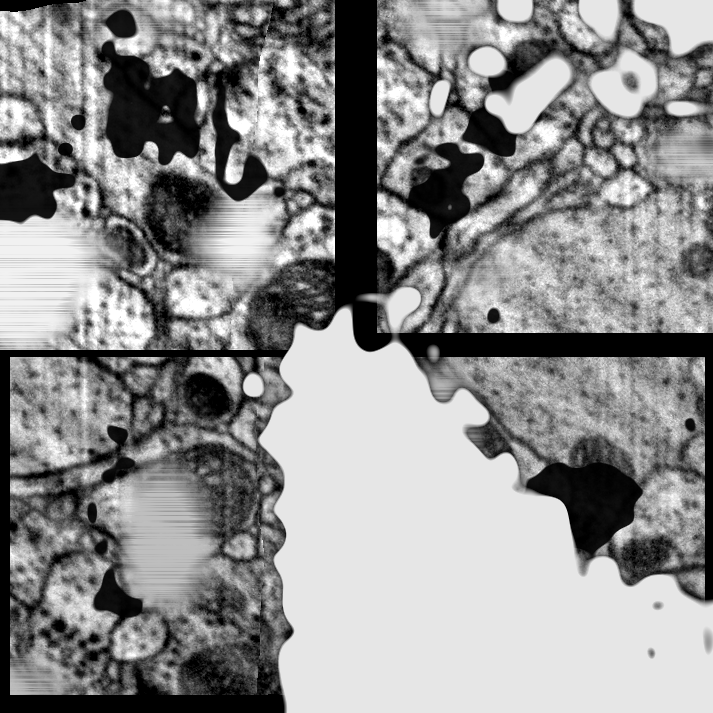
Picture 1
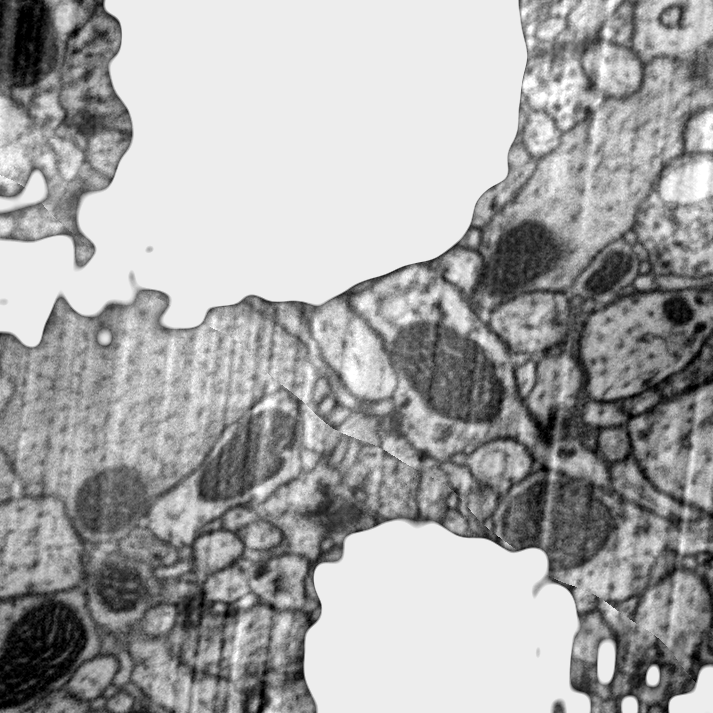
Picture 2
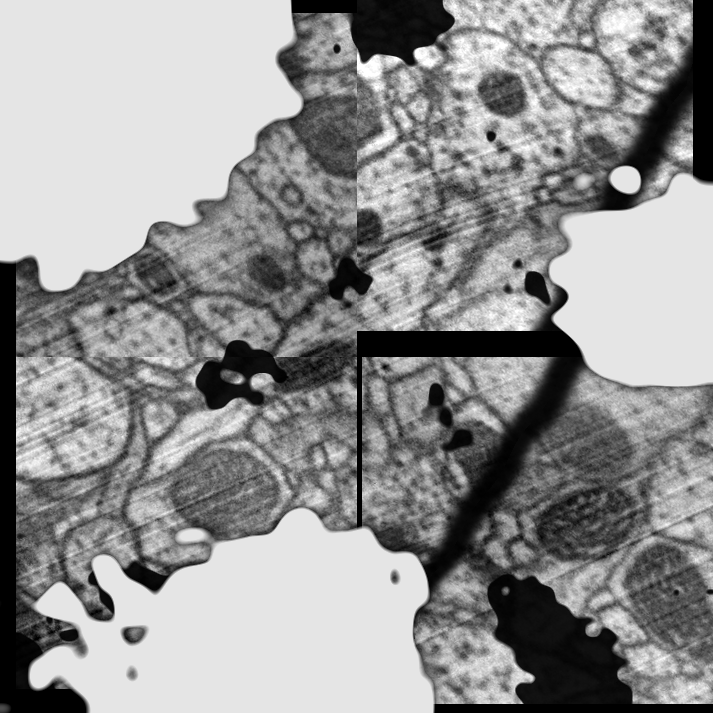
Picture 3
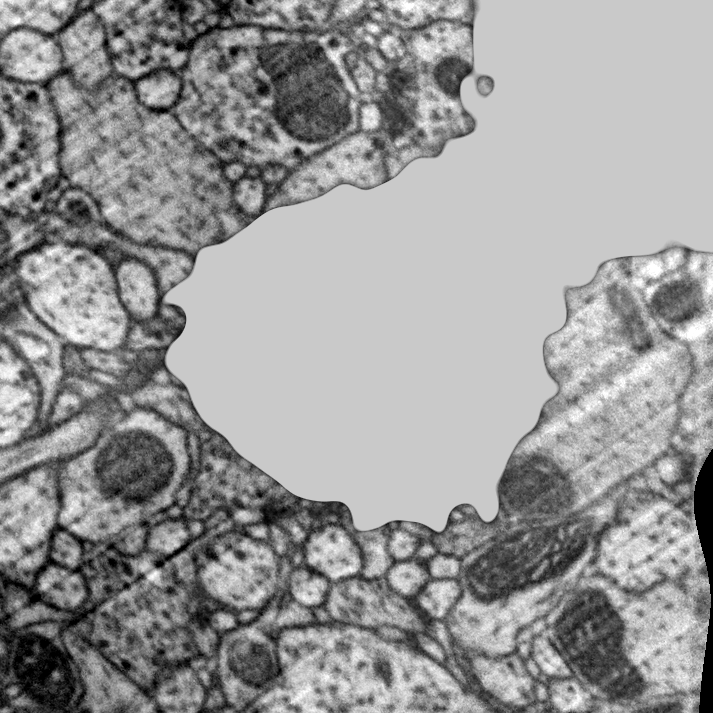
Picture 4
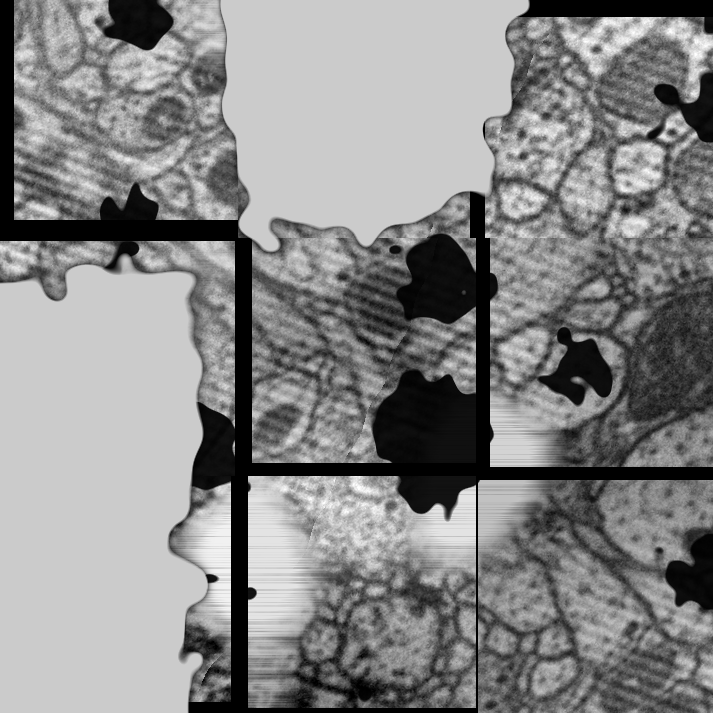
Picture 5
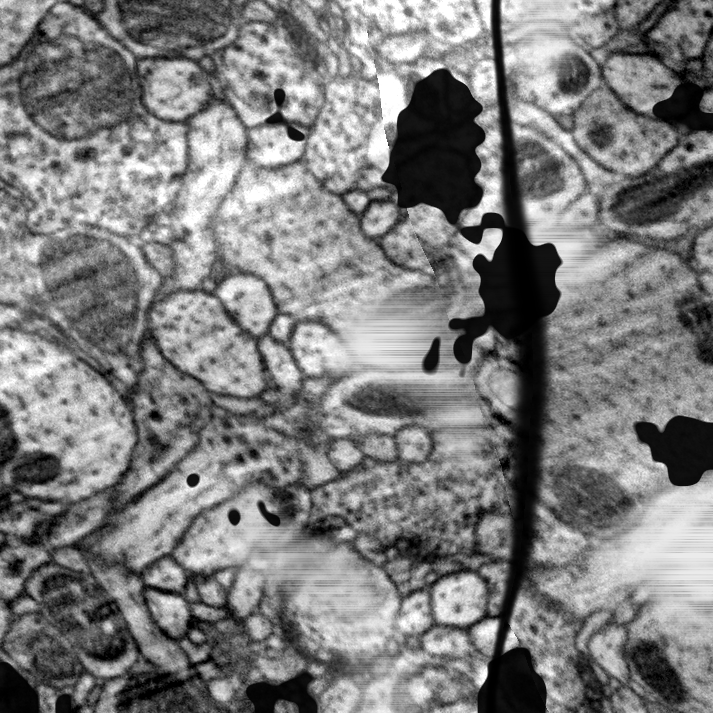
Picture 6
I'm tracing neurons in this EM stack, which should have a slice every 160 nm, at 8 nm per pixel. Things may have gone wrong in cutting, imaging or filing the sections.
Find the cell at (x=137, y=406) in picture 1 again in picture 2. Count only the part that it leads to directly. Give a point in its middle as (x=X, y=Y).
(x=627, y=482)

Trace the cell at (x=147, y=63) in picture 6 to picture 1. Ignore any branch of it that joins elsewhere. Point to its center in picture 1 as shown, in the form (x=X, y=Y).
(x=11, y=120)

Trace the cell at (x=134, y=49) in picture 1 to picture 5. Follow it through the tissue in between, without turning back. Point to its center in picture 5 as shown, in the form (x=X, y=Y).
(x=585, y=193)

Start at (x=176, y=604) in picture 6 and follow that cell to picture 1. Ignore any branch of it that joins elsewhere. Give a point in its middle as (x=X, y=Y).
(x=142, y=634)

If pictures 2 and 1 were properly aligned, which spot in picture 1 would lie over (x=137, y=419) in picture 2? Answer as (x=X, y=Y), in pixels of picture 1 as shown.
(x=575, y=389)

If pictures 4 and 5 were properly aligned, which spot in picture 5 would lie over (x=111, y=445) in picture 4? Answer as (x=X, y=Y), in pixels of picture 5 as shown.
(x=518, y=539)

